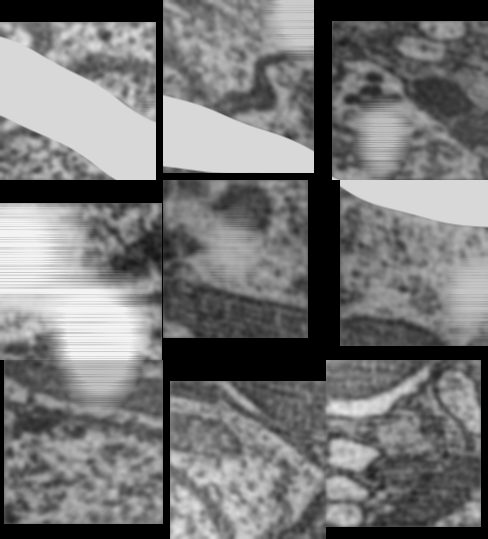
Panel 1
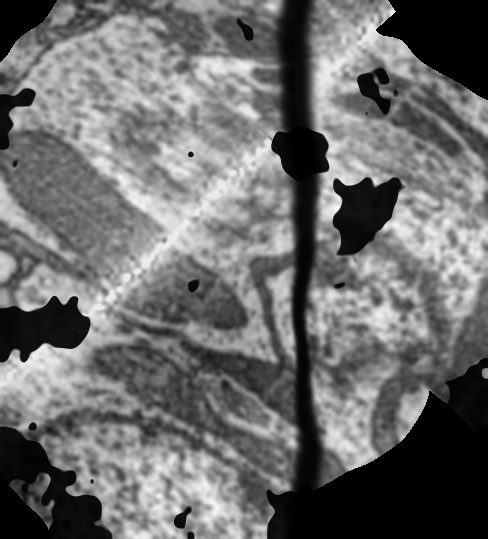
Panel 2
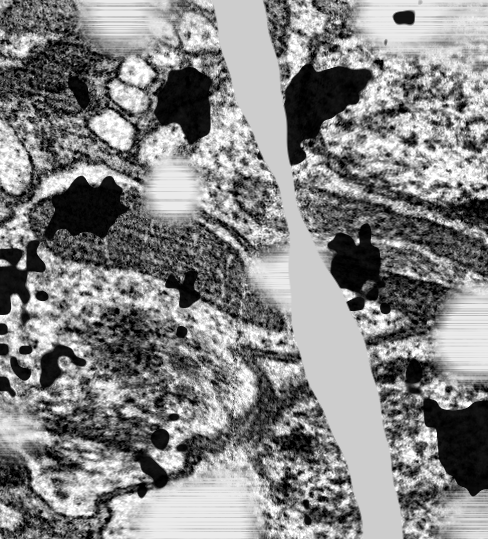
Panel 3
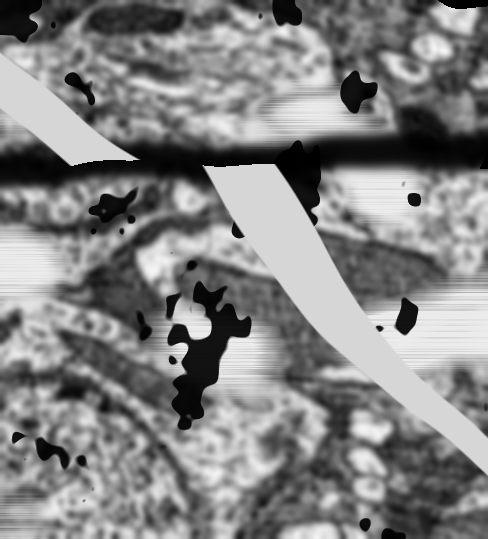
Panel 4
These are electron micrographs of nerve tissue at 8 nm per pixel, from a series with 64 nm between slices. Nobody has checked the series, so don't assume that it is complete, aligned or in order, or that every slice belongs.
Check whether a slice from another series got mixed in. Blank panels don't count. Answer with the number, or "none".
none

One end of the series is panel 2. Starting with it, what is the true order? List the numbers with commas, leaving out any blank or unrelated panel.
2, 3, 1, 4

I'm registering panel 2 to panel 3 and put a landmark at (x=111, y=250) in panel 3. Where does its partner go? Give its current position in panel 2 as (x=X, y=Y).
(x=99, y=190)

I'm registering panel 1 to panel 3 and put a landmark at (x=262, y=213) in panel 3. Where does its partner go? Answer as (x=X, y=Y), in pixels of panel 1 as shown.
(x=223, y=430)

